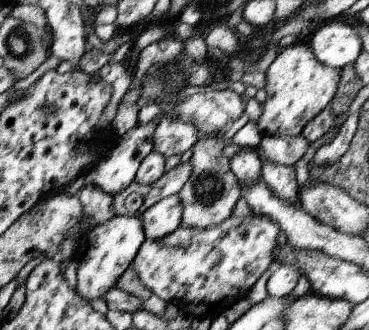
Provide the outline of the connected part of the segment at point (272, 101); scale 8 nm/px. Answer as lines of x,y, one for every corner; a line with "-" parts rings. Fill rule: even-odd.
298,43
278,49
274,62
266,71
266,100
256,126
265,136
298,136
303,128
324,108
328,107
339,90
341,69
322,64
308,43

